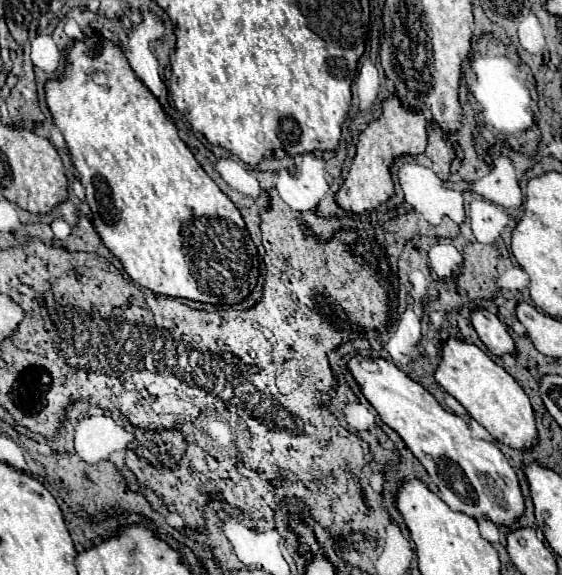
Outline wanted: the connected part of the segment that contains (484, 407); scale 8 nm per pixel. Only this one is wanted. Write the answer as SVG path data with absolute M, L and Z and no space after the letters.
M449 338L443 344L443 358L435 372L435 380L467 410L471 418L487 428L487 432L501 444L515 450L533 450L537 446L537 426L531 402L523 388L497 366L483 350L473 344L465 344L457 338Z

